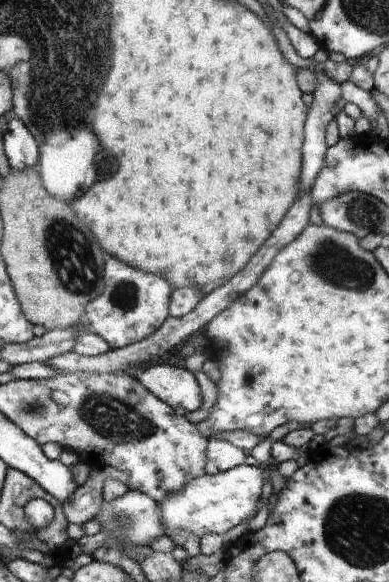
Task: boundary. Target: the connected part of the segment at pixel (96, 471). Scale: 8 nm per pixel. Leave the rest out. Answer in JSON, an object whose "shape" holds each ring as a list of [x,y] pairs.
{"shape":[[[93,467],[91,476],[81,486],[78,486],[67,500],[62,502],[62,509],[66,519],[71,524],[83,525],[96,518],[100,511],[102,488],[107,479],[115,479],[128,484],[128,474],[113,467]]]}

